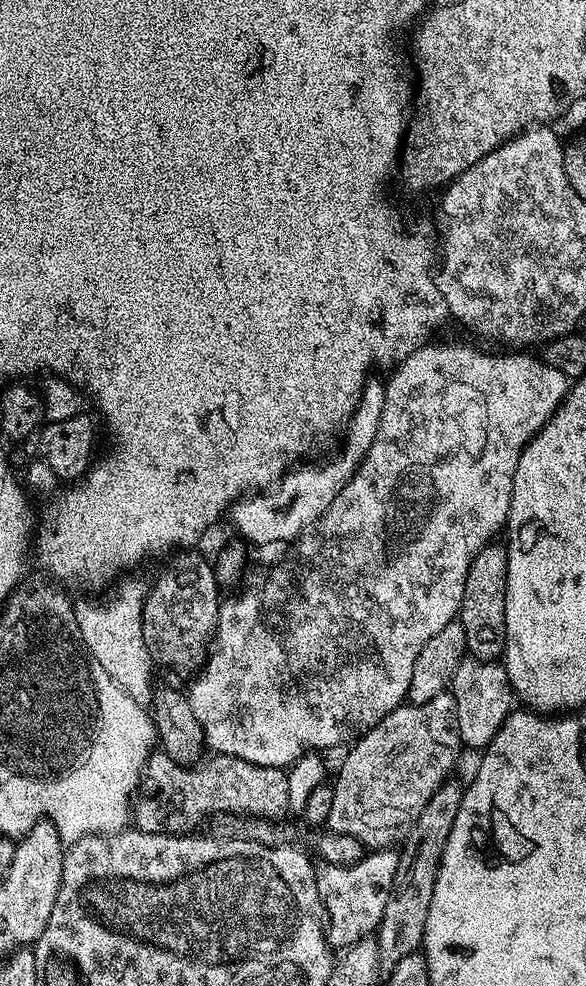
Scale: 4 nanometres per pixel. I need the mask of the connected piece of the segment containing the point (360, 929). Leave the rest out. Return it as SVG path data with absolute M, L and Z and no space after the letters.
M389 846L379 850L372 850L364 859L352 864L348 868L321 863L316 868L316 885L320 895L320 907L323 919L326 921L324 937L328 939L328 947L333 950L343 950L354 942L367 940L375 933L382 922L382 910L386 910L386 898L390 898L390 890L394 886L394 874L398 874L399 851Z

